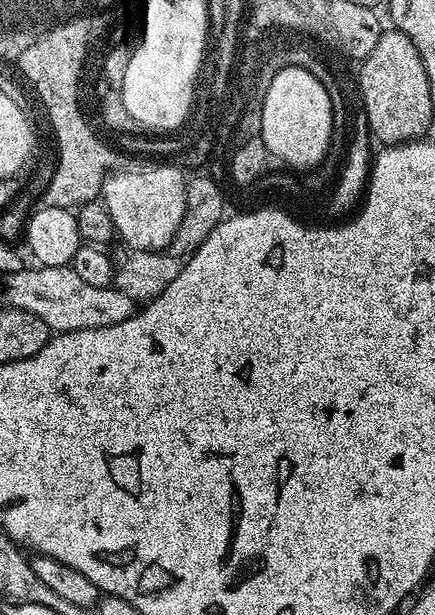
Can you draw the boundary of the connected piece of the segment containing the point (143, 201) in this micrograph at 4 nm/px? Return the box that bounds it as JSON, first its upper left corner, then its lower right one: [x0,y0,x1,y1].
[102,163,187,251]

